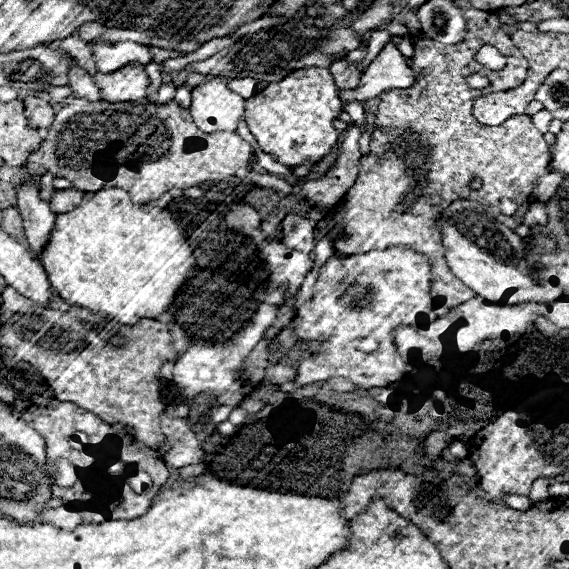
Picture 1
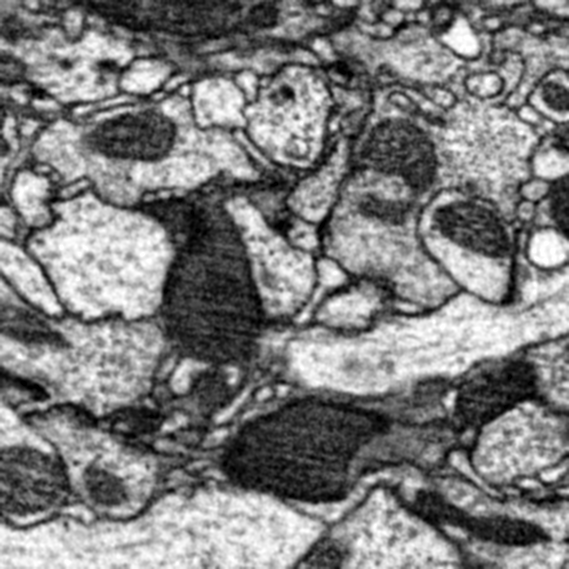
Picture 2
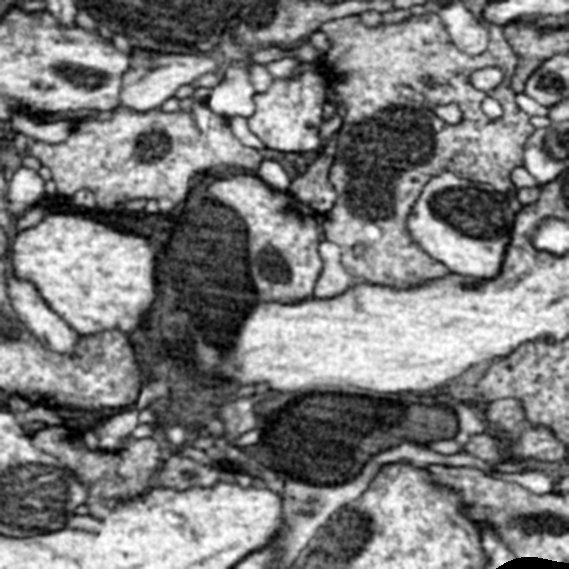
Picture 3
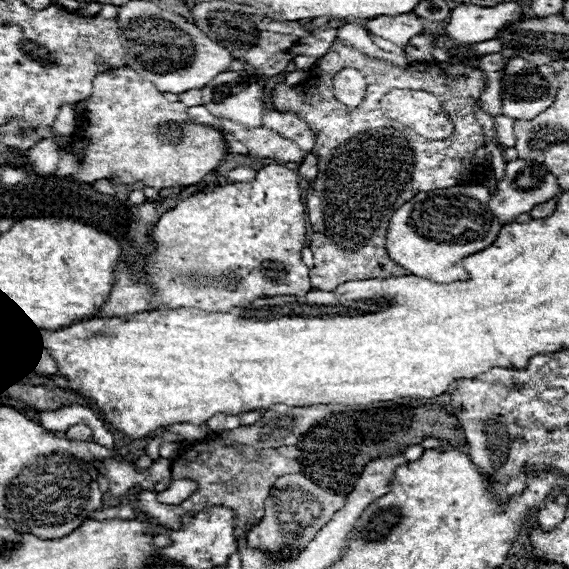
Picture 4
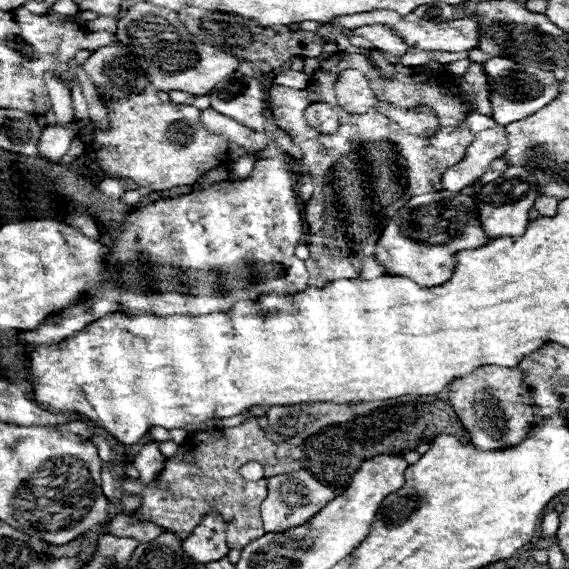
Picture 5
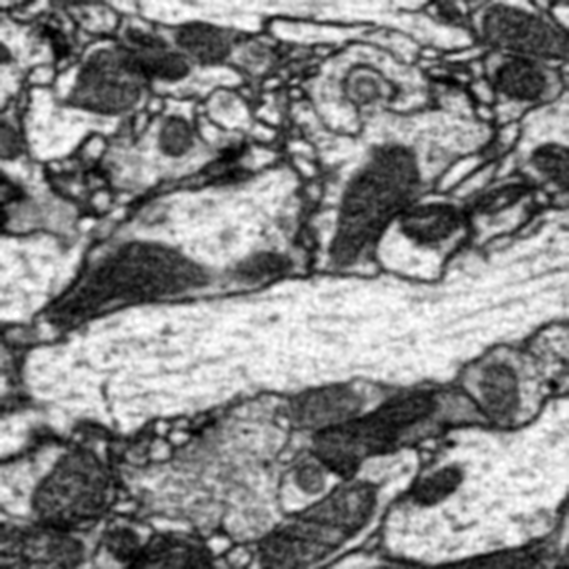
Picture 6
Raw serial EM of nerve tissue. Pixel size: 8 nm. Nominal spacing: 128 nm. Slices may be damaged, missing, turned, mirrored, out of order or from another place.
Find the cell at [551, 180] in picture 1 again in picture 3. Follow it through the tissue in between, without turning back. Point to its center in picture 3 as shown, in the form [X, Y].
[519, 175]

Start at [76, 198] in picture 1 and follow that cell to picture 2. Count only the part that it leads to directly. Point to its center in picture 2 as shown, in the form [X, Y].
[78, 188]

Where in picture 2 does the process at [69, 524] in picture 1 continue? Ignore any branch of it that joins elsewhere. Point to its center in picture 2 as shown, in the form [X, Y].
[78, 511]

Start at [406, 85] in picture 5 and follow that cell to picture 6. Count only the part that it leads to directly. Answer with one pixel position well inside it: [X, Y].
[368, 178]

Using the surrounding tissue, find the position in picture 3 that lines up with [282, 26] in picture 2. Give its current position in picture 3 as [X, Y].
[286, 14]

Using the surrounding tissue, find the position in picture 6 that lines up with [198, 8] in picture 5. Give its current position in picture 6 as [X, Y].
[186, 16]

